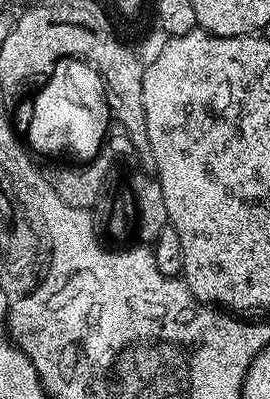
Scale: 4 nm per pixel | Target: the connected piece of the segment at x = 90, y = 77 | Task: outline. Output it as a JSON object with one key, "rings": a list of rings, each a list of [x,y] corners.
{"rings":[[[69,57],[57,62],[43,83],[31,106],[27,124],[28,147],[33,152],[39,148],[54,150],[57,155],[69,149],[81,159],[78,161],[92,161],[101,151],[111,125],[108,89],[101,75],[84,60]]]}

